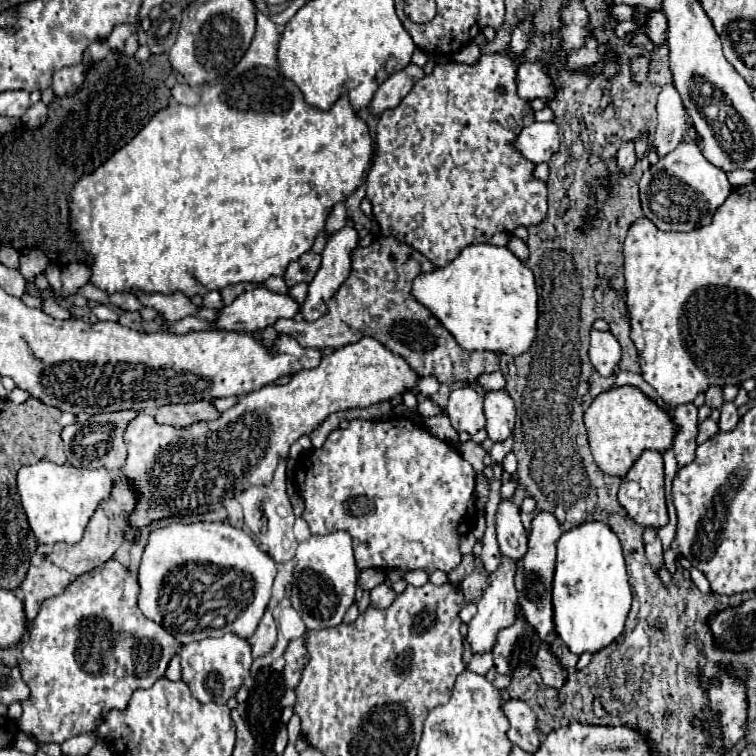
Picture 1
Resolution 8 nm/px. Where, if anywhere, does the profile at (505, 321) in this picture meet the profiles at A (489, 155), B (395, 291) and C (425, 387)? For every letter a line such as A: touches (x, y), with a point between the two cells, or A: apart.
A: touches (460, 251)
B: touches (440, 321)
C: apart

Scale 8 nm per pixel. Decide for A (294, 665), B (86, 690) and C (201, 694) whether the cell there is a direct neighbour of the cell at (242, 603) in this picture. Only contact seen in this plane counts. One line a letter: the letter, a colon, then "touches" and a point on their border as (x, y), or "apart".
A: apart
B: touches (152, 619)
C: touches (215, 636)

